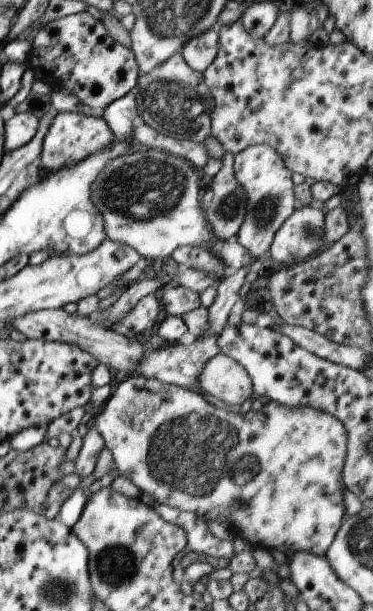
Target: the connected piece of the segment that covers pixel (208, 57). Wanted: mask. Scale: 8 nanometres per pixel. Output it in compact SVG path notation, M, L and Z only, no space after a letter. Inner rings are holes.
M217 27L207 29L197 37L191 37L180 49L180 56L191 69L202 73L215 59L217 51Z

